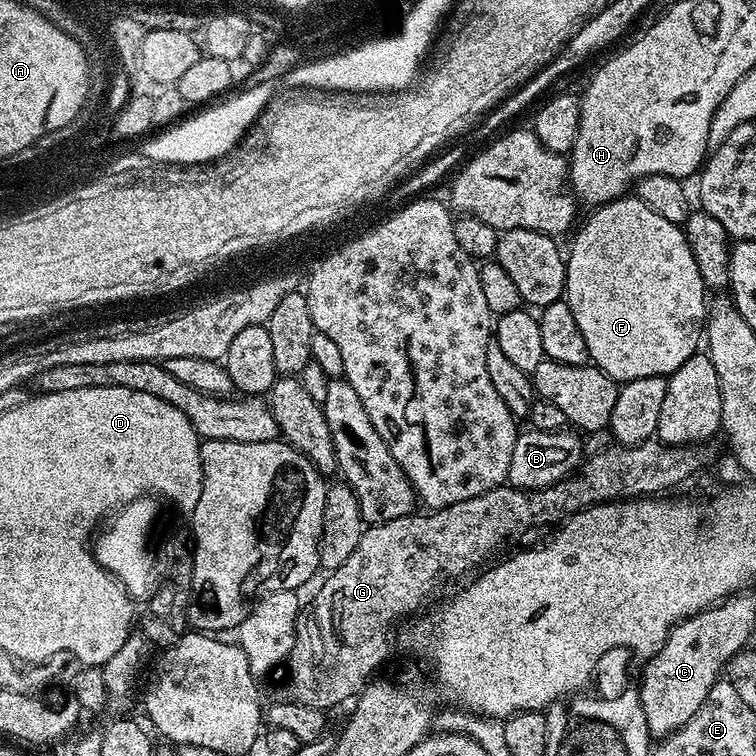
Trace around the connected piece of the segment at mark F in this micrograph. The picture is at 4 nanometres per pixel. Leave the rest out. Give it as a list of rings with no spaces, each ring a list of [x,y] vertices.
[[[625,194],[619,200],[612,200],[609,204],[599,205],[596,212],[584,225],[581,223],[575,229],[576,237],[572,240],[572,249],[567,249],[566,282],[564,283],[564,296],[567,299],[570,310],[574,310],[574,319],[582,329],[582,338],[586,338],[586,350],[588,359],[595,367],[600,368],[610,379],[623,382],[634,378],[650,378],[651,376],[671,376],[686,358],[697,355],[699,346],[702,344],[702,329],[706,324],[706,289],[702,274],[698,274],[698,262],[694,262],[694,254],[688,245],[688,239],[684,237],[681,225],[674,222],[666,222],[666,218],[654,214],[646,202],[639,200],[635,194]]]

